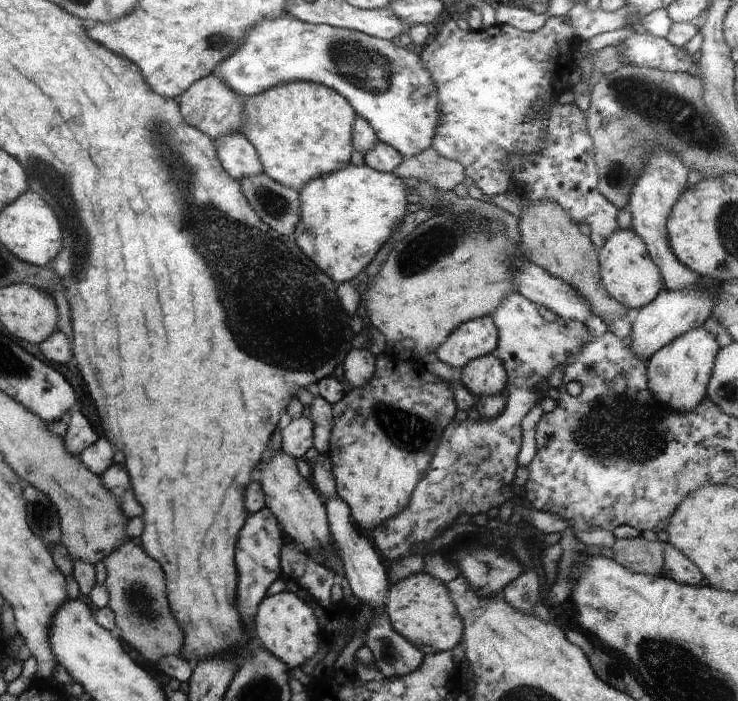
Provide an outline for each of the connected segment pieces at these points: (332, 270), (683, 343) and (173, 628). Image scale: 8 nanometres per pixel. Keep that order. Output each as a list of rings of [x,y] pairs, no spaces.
[[[366,163],[356,166],[347,164],[336,172],[318,176],[302,186],[300,196],[300,220],[295,224],[293,238],[310,260],[337,284],[358,277],[360,272],[372,262],[378,248],[386,244],[392,228],[406,216],[407,186],[391,173],[370,168]]]
[[[703,326],[690,329],[686,334],[660,348],[646,360],[648,390],[654,396],[654,400],[670,408],[670,412],[694,412],[707,396],[708,382],[720,350],[714,335]]]
[[[130,538],[104,563],[108,573],[105,581],[109,593],[107,607],[114,612],[120,638],[152,663],[168,656],[180,657],[184,636],[166,600],[166,578],[160,564],[148,558],[142,546],[136,546]]]

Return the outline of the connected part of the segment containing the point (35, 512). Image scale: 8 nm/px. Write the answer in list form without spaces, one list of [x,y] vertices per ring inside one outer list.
[[[26,485],[24,489],[25,505],[28,509],[28,524],[32,532],[45,542],[52,552],[61,543],[59,513],[55,505],[38,488]]]

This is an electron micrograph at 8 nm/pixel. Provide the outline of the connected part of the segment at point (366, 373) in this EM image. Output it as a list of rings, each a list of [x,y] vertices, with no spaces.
[[[353,347],[342,366],[346,380],[354,388],[362,388],[375,375],[375,356],[369,350]]]

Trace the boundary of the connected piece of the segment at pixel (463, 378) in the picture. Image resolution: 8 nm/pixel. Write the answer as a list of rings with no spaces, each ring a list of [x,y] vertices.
[[[494,354],[471,360],[463,368],[458,384],[476,397],[505,394],[508,375],[501,360]]]

